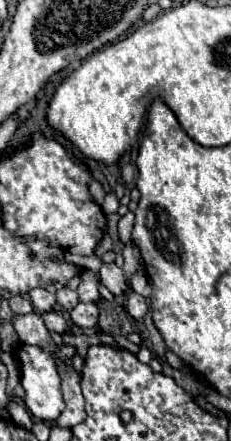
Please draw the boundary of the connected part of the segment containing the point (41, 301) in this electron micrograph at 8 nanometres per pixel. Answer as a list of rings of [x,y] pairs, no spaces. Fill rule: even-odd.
[[[31,289],[31,291],[29,291],[29,299],[31,299],[31,303],[35,305],[35,309],[39,309],[41,313],[51,311],[53,305],[57,303],[55,295],[49,293],[49,291],[45,291],[45,289]]]

